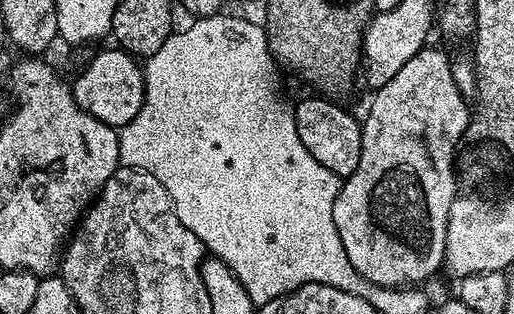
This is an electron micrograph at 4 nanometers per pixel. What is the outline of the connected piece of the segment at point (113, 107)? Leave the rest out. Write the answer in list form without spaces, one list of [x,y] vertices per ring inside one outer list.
[[[119,47],[111,48],[94,54],[92,62],[81,71],[80,78],[76,82],[74,80],[71,82],[70,88],[72,97],[78,103],[78,107],[82,107],[82,111],[94,115],[94,119],[98,119],[102,123],[113,127],[122,127],[126,123],[130,123],[144,105],[145,70],[142,68],[141,62],[133,57],[132,54],[124,52]]]

